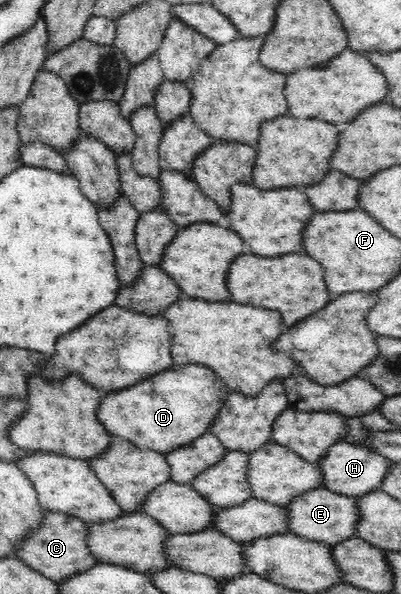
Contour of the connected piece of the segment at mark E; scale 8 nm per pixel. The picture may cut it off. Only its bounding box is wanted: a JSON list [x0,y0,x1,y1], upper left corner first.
[286,487,359,546]

